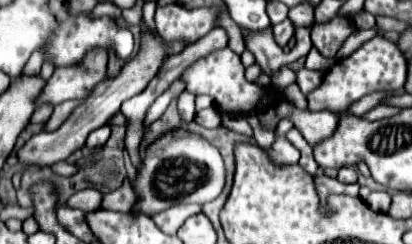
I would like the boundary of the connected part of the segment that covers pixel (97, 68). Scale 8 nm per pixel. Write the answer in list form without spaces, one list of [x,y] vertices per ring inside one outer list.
[[[92,50],[84,66],[80,68],[58,68],[46,82],[44,90],[36,100],[36,108],[42,104],[58,106],[66,100],[82,100],[86,94],[106,76],[108,56],[104,50]]]

